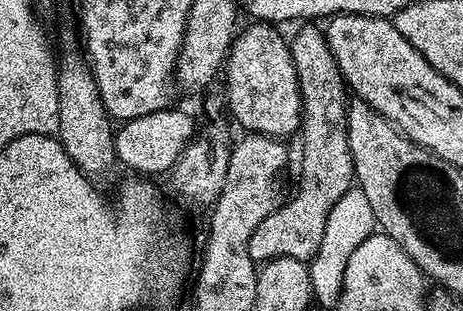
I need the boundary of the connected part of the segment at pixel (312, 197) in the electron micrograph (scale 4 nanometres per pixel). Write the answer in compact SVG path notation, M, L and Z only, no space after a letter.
M303 25L295 35L295 40L290 40L289 46L295 76L298 78L299 95L302 97L302 113L300 115L299 138L301 137L301 163L299 165L299 181L297 191L287 202L282 202L274 209L269 217L263 218L257 229L253 231L249 239L250 259L256 263L264 263L279 256L293 257L309 263L316 255L317 249L321 247L321 240L325 235L325 224L328 221L329 213L333 205L337 203L345 192L353 185L354 171L352 169L352 154L349 153L347 133L347 105L349 97L347 86L340 73L337 61L331 52L331 46L327 44L326 34L319 31L318 26Z

